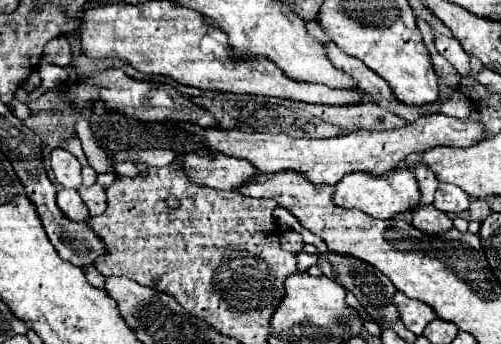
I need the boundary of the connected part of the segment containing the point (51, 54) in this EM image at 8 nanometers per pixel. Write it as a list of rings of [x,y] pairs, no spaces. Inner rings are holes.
[[[59,36],[59,38],[53,38],[45,44],[45,52],[43,52],[43,60],[47,62],[53,62],[61,68],[69,66],[71,64],[71,48],[69,48],[69,42],[67,38]]]

